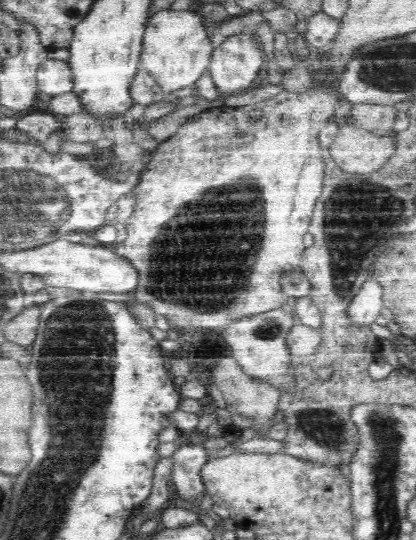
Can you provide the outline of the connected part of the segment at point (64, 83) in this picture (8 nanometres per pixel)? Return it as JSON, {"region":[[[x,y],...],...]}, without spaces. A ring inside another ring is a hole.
{"region":[[[46,59],[36,73],[38,92],[49,96],[73,92],[73,72],[68,62],[60,59]]]}

